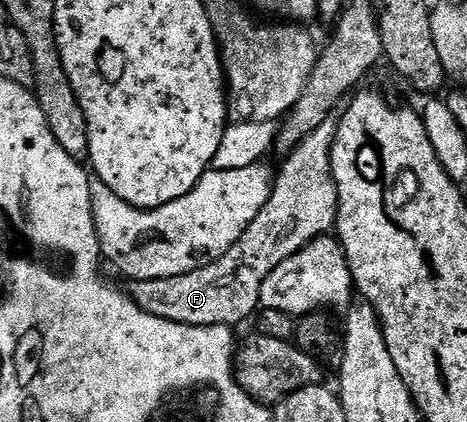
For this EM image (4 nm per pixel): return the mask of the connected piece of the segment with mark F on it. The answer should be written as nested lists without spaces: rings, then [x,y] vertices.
[[[332,122],[320,123],[307,138],[293,151],[284,156],[285,164],[276,168],[273,180],[273,191],[269,195],[267,205],[259,209],[259,217],[247,225],[243,237],[223,253],[215,261],[195,269],[191,273],[183,273],[179,277],[159,277],[151,281],[142,279],[132,280],[128,284],[127,293],[151,317],[163,317],[163,321],[175,321],[179,325],[195,325],[196,327],[228,327],[236,328],[236,323],[249,319],[261,307],[261,290],[263,281],[287,257],[299,253],[311,241],[328,236],[337,225],[337,186],[333,180],[331,169],[331,149],[333,148],[333,133],[335,127]]]

